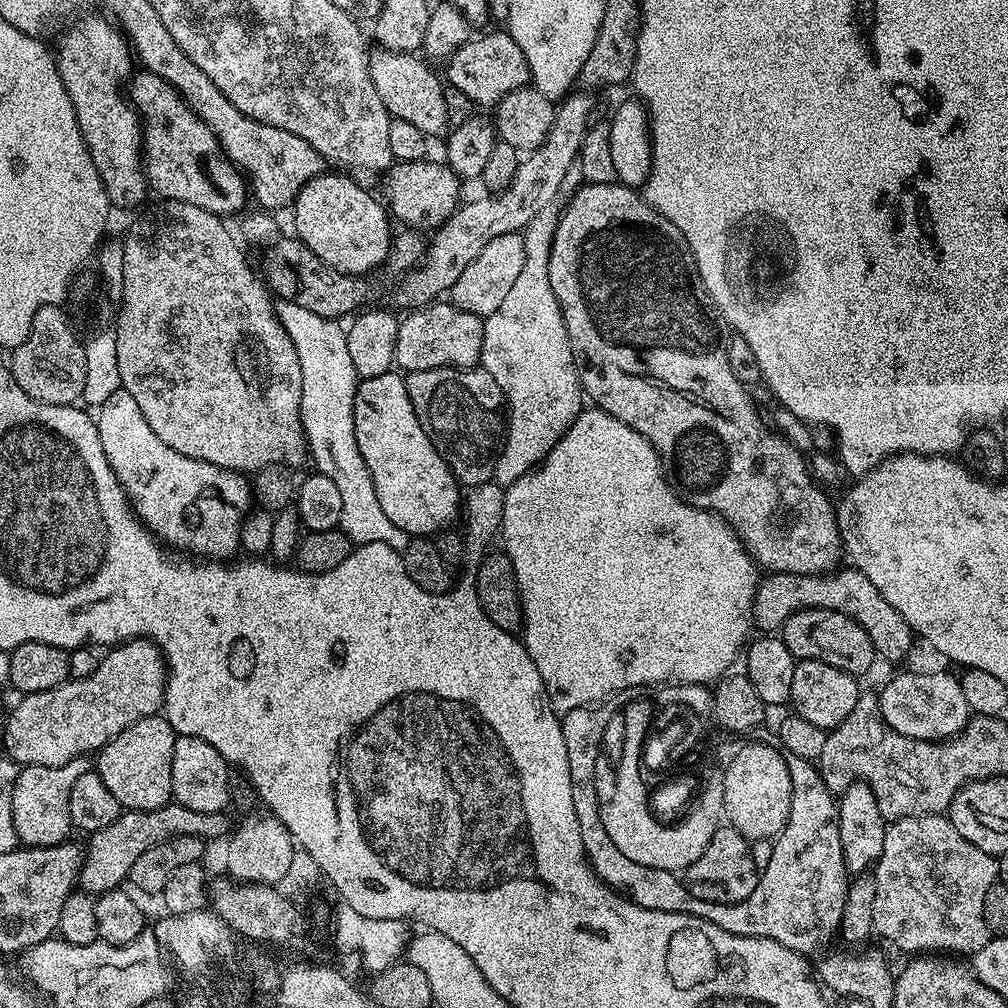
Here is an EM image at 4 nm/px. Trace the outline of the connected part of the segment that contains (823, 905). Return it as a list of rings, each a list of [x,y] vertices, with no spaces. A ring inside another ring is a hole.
[[[787,754],[785,762],[789,767],[795,799],[792,822],[788,825],[783,840],[775,837],[770,843],[760,842],[760,856],[756,856],[752,862],[692,862],[688,866],[684,864],[672,878],[664,876],[664,872],[648,872],[648,868],[636,868],[636,864],[632,864],[632,860],[624,860],[624,856],[620,856],[616,848],[596,848],[596,840],[588,840],[588,836],[582,836],[584,855],[596,871],[596,875],[609,888],[633,900],[640,908],[663,912],[688,912],[691,916],[700,916],[712,924],[722,926],[722,930],[730,934],[770,938],[801,954],[816,952],[832,935],[835,937],[840,931],[840,919],[843,904],[846,902],[850,873],[842,858],[842,838],[838,834],[837,797],[826,786],[826,782],[822,782],[820,769],[813,761],[798,758],[798,754]]]

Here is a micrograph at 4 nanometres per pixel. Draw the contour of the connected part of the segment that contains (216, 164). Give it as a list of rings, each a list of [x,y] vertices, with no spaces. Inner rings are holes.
[[[140,70],[131,77],[126,96],[139,114],[144,129],[144,175],[155,195],[157,192],[164,200],[202,206],[202,210],[210,210],[221,218],[228,218],[231,212],[243,206],[244,199],[247,201],[250,196],[244,174],[228,160],[220,139],[194,114],[177,88],[158,78],[158,74]]]

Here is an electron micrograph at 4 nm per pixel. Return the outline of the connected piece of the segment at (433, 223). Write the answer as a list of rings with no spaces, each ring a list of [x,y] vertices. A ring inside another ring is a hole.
[[[432,158],[406,162],[401,160],[393,163],[387,172],[383,173],[384,196],[386,207],[397,221],[401,220],[408,230],[435,230],[454,215],[461,203],[461,177],[457,176],[447,163],[435,164]]]

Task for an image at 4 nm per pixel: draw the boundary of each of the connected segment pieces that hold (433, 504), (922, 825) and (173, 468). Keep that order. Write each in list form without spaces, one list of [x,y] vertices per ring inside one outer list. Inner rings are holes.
[[[399,371],[363,378],[357,383],[354,438],[358,438],[358,450],[366,458],[370,478],[374,478],[374,494],[378,494],[382,511],[409,537],[428,538],[443,532],[456,515],[461,515],[461,485],[430,442],[426,430],[422,430],[422,422],[414,414],[414,402],[410,402],[404,376]]]
[[[947,815],[911,816],[910,818],[891,821],[886,827],[886,838],[882,842],[882,854],[874,865],[876,885],[874,886],[873,929],[875,935],[880,935],[882,939],[889,940],[894,947],[901,948],[904,952],[912,952],[908,954],[932,954],[938,951],[935,948],[946,951],[943,952],[946,954],[956,954],[952,952],[974,954],[978,950],[982,950],[982,946],[986,946],[993,937],[991,930],[986,926],[982,906],[986,902],[986,890],[990,890],[990,886],[997,883],[998,880],[996,862],[997,857],[991,856],[986,850],[978,850],[978,846],[974,846],[974,842],[966,842],[966,838],[962,838],[962,834],[958,834],[958,830],[954,830],[954,826],[948,821]]]
[[[119,388],[106,402],[99,405],[100,416],[95,417],[96,429],[102,438],[102,450],[128,495],[128,502],[140,523],[148,527],[148,531],[160,541],[161,545],[196,558],[207,558],[212,562],[224,562],[237,555],[240,543],[240,480],[234,472],[214,466],[210,462],[202,462],[198,458],[190,458],[186,454],[178,454],[154,430],[150,430],[150,422],[142,418],[142,410],[138,410],[138,402],[130,398],[125,388]]]

